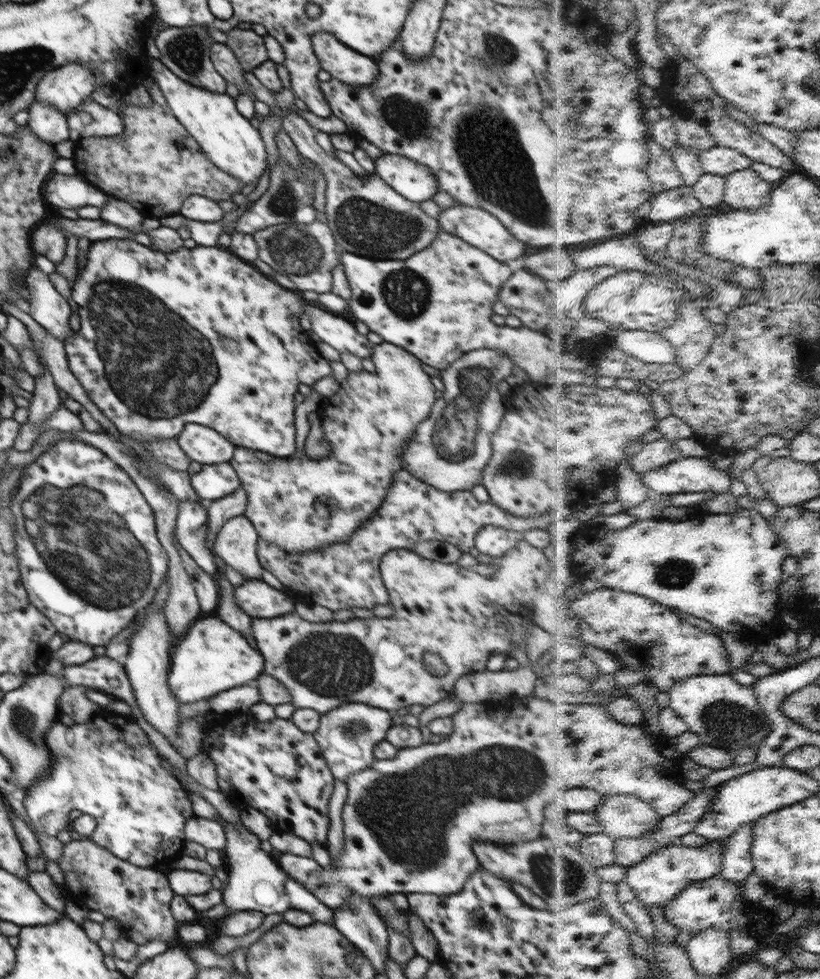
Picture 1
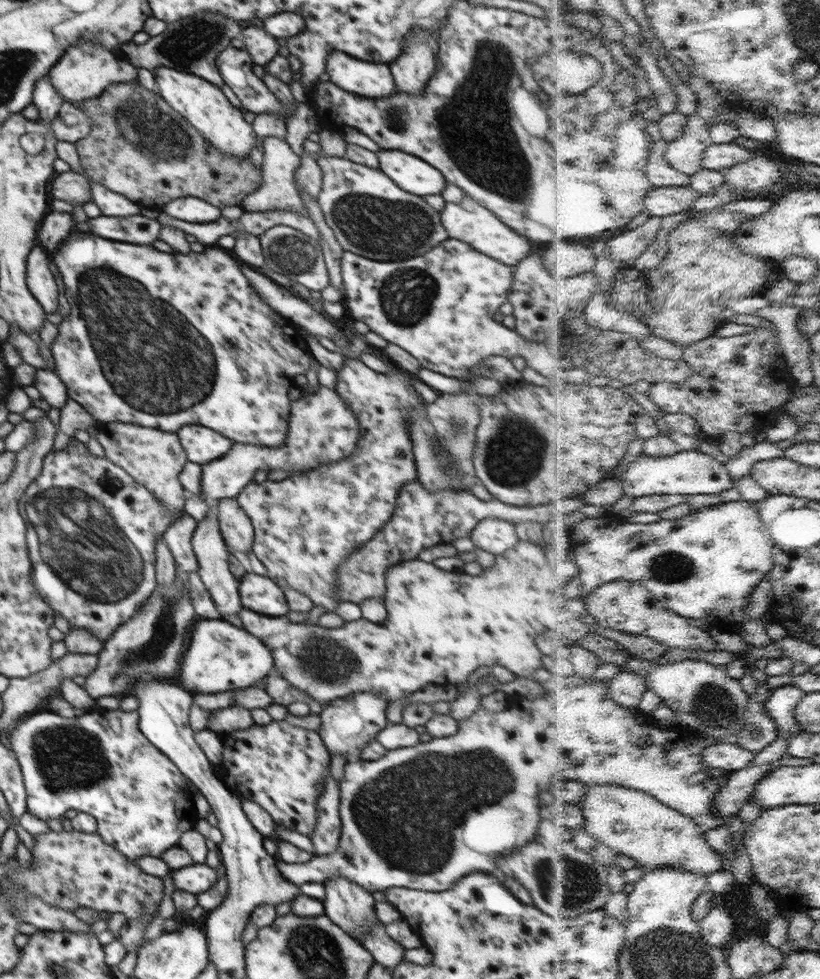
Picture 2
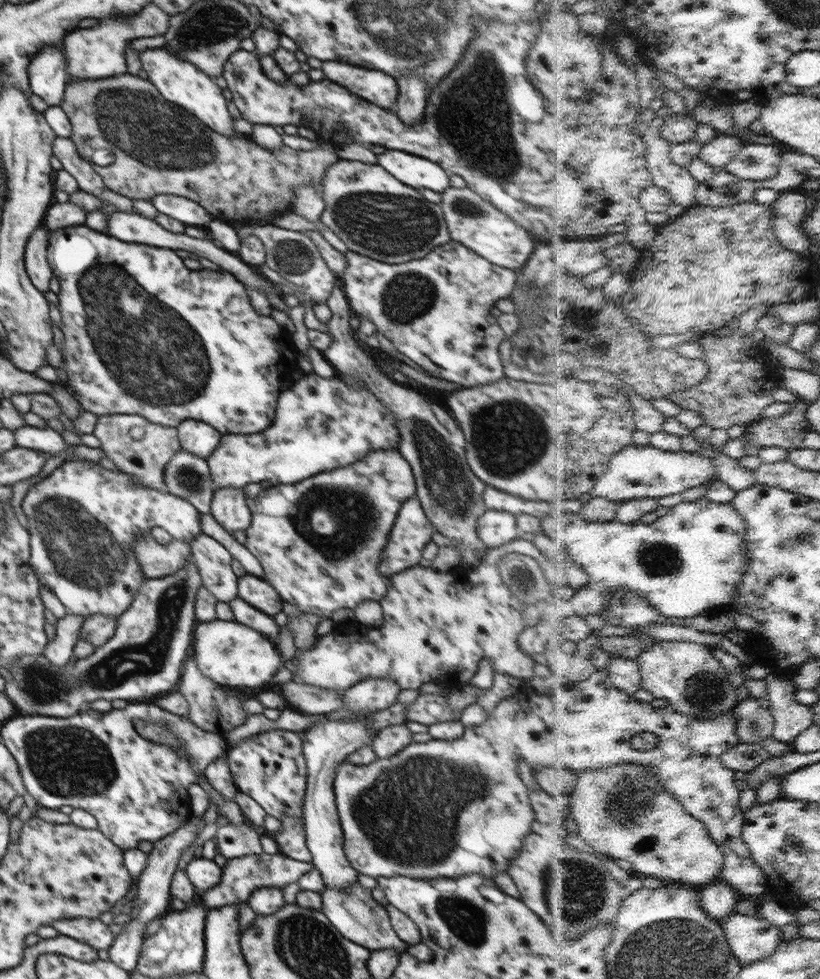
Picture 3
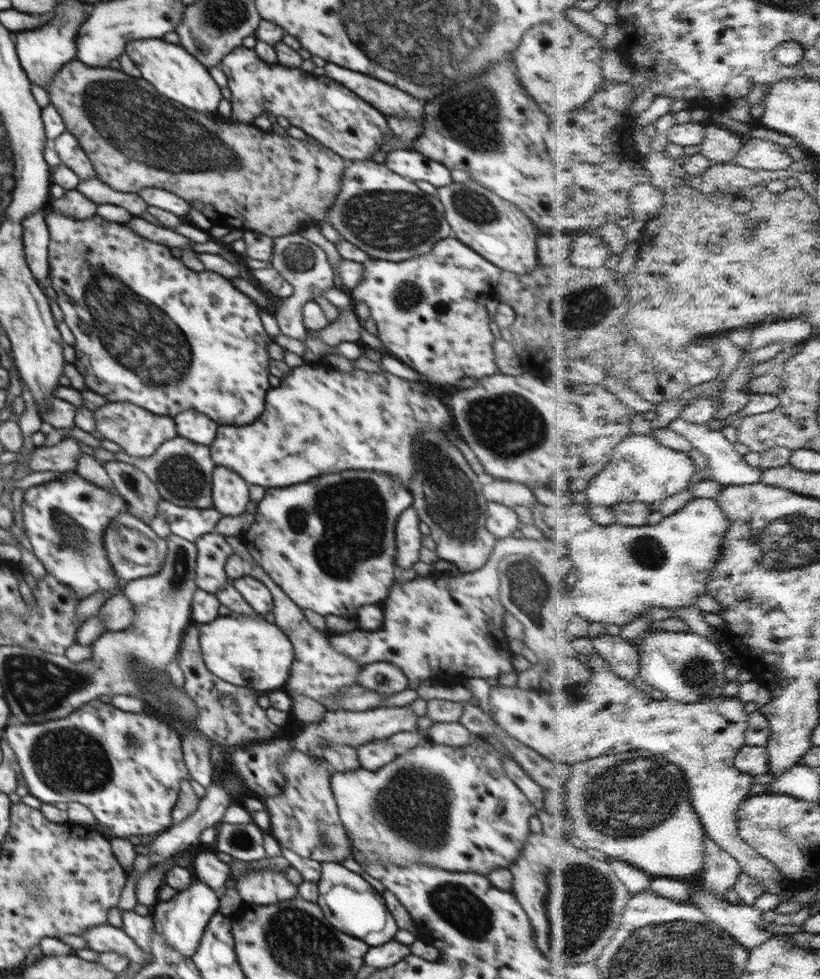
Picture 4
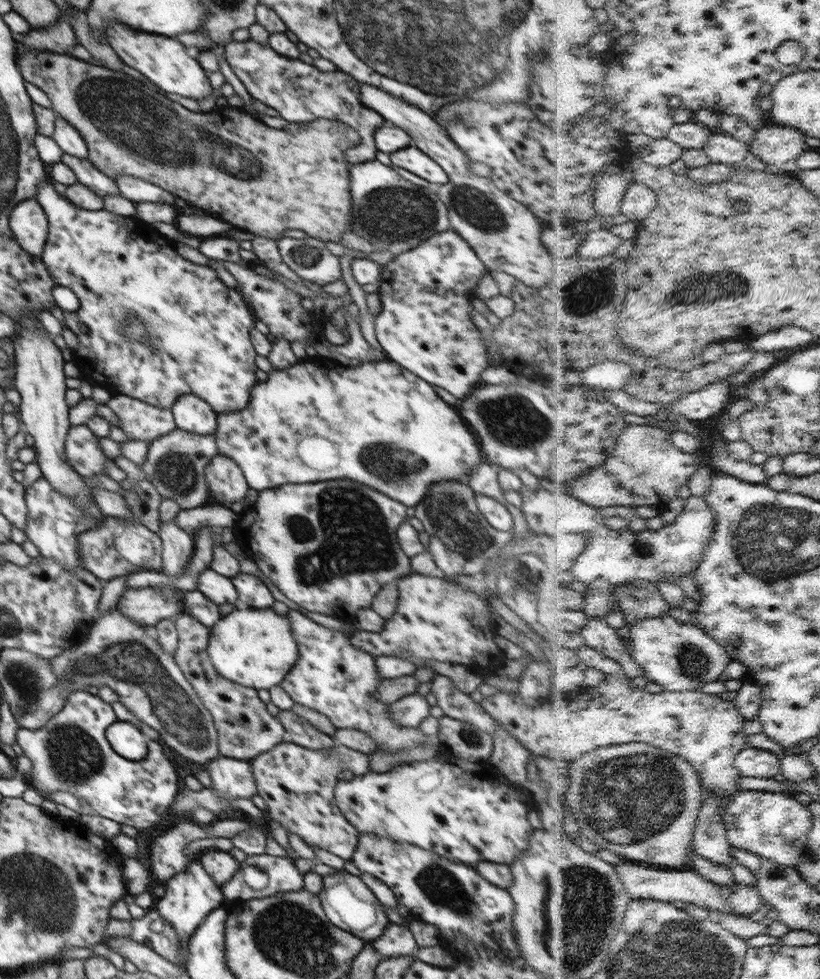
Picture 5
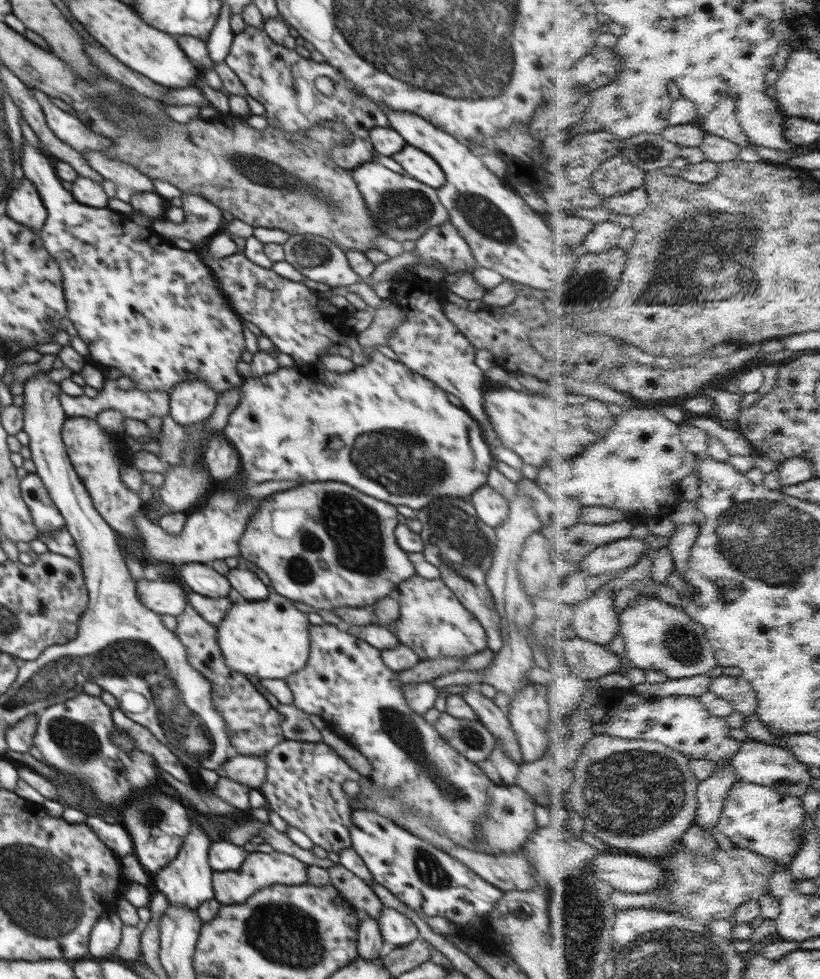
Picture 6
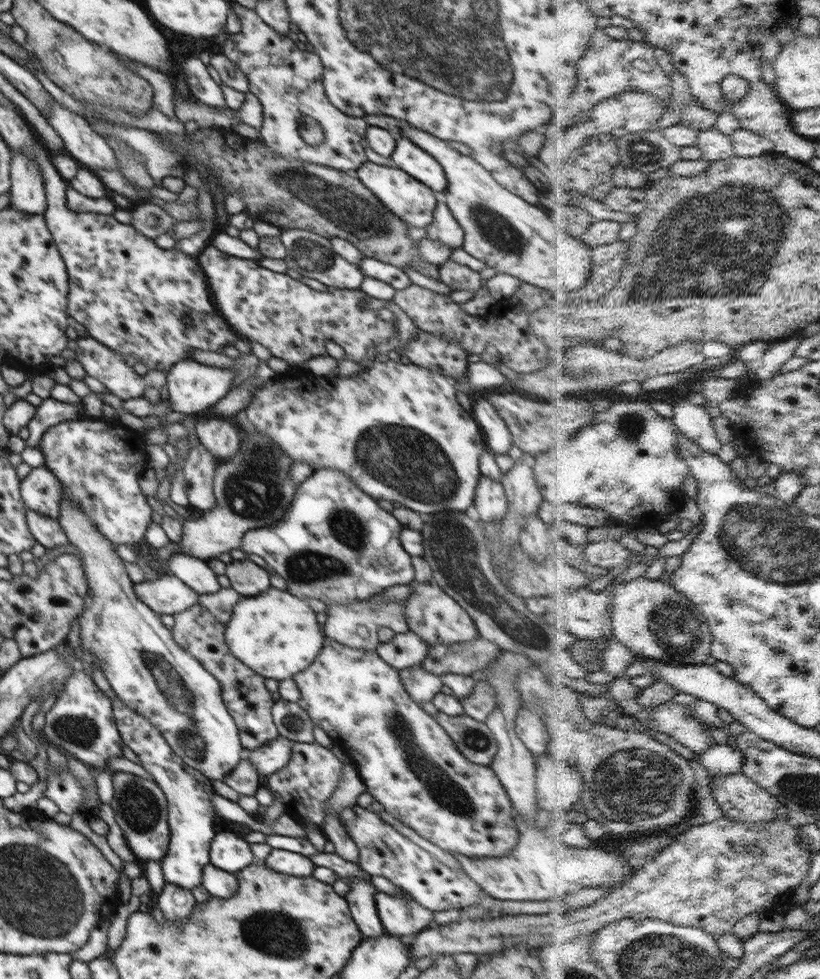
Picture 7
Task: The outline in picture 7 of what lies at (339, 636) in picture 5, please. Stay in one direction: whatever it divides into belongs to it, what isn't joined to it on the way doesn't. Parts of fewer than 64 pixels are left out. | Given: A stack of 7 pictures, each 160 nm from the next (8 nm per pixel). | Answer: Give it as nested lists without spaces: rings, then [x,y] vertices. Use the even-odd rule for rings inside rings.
[[[324,637],[324,646],[314,662],[293,678],[299,686],[298,704],[351,758],[367,792],[383,811],[411,828],[422,839],[442,850],[468,857],[502,857],[528,850],[516,826],[515,809],[490,766],[470,762],[438,721],[414,702],[406,692],[399,670],[390,666],[376,650],[363,651]]]

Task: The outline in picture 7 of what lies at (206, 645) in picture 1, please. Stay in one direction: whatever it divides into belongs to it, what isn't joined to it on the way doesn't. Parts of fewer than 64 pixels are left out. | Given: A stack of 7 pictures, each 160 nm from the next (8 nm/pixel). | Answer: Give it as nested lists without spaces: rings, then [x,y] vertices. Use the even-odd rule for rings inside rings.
[[[271,586],[260,596],[242,596],[244,600],[241,598],[234,605],[232,616],[225,623],[225,643],[230,652],[240,662],[254,670],[256,674],[278,681],[292,679],[301,670],[308,668],[324,646],[325,635],[316,622],[316,614],[312,612],[312,608],[304,600],[300,600],[288,592],[288,590],[276,590],[275,587]]]

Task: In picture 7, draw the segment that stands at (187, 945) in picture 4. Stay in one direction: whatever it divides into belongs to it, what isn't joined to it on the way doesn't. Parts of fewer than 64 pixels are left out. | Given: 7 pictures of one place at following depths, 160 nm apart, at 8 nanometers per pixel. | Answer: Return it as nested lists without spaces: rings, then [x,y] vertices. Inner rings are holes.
[[[118,697],[113,698],[111,706],[113,719],[117,724],[123,744],[136,753],[140,766],[150,774],[151,780],[166,796],[170,841],[168,853],[161,860],[164,880],[192,890],[194,886],[201,885],[204,867],[210,863],[209,847],[216,836],[214,822],[220,817],[212,805],[212,796],[215,793],[210,784],[212,780],[192,770],[192,767],[188,766],[172,750],[162,733],[150,724],[145,716],[138,715],[137,712],[128,708]]]

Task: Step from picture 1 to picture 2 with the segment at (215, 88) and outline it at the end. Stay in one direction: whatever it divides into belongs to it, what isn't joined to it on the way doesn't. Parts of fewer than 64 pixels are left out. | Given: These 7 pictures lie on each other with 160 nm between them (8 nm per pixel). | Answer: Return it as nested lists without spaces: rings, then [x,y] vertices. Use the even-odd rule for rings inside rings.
[[[202,11],[194,16],[167,23],[162,34],[151,36],[146,43],[124,42],[120,45],[120,50],[125,54],[126,63],[131,68],[147,68],[152,71],[159,66],[167,66],[199,76],[221,88],[225,82],[219,73],[215,58],[221,50],[232,46],[230,40],[240,37],[241,30],[238,20],[232,20],[220,12]]]

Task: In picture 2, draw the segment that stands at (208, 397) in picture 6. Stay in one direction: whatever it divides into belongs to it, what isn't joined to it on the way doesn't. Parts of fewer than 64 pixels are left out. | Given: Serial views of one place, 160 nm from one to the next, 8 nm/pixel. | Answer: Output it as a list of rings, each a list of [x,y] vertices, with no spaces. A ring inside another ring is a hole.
[[[203,425],[184,426],[177,436],[187,459],[199,465],[224,456],[233,446],[228,438]]]

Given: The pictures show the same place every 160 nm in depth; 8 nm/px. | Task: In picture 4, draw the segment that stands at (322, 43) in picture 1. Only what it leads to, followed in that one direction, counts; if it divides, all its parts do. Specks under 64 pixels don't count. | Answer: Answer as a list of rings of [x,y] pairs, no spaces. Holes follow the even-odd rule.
[[[327,62],[324,66],[325,75],[348,88],[353,94],[371,104],[382,114],[390,116],[414,116],[416,120],[422,118],[424,110],[422,104],[415,96],[410,96],[406,91],[398,90],[390,84],[384,84],[381,80],[370,76],[352,72],[348,68]]]

